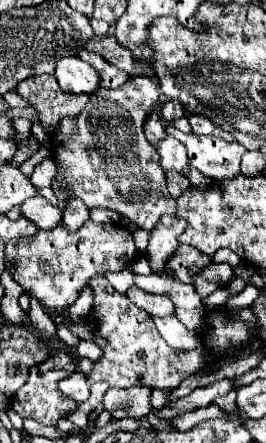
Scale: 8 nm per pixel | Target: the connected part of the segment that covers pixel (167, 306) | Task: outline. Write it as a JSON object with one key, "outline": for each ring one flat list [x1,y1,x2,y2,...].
{"outline":[[129,287,125,293,133,303,137,303,137,307,145,309,151,317,165,317,165,315,173,315,175,307,171,303,171,299,167,295,151,295,141,291,139,287]]}

